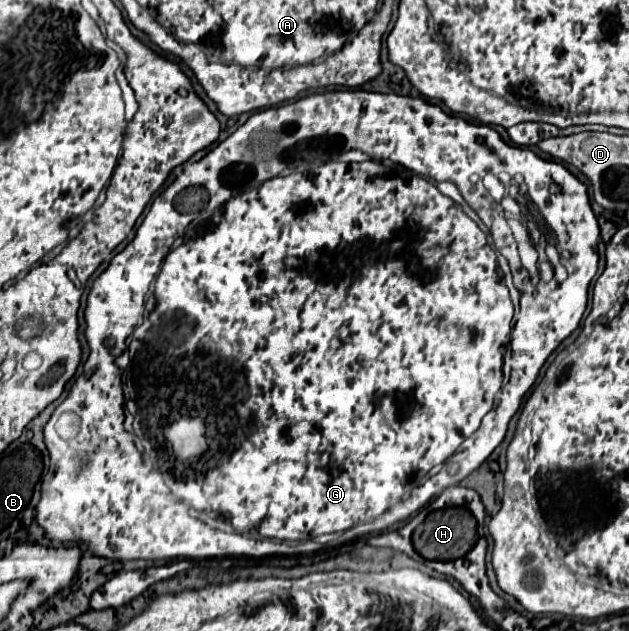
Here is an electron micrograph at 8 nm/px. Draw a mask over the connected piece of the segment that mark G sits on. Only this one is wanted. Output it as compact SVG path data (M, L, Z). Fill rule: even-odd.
M332 90L332 92L326 92L326 94L308 94L308 96L304 96L304 98L300 98L300 100L296 100L296 102L292 102L292 104L284 104L284 106L278 106L278 108L268 108L268 110L260 110L260 112L256 112L256 114L252 114L252 116L250 116L250 118L248 118L248 120L246 120L246 124L242 124L242 126L240 126L240 128L238 128L238 130L236 130L236 132L234 132L234 134L232 134L232 136L228 136L228 138L226 138L226 140L224 140L224 142L220 142L220 144L218 144L218 146L216 146L216 148L214 148L214 150L210 150L210 152L208 152L208 154L206 154L206 156L204 156L204 158L200 158L200 160L198 160L198 162L192 162L192 164L186 164L186 166L184 166L184 168L182 168L182 172L180 172L180 174L178 174L178 176L176 176L176 180L174 180L174 182L172 182L172 184L170 184L170 186L168 186L168 188L166 188L166 190L164 190L164 192L162 192L162 194L160 194L160 196L158 196L158 198L156 198L156 200L154 200L154 202L152 202L152 208L150 208L150 210L148 210L148 214L146 214L146 218L144 218L144 222L142 222L142 224L140 224L140 228L138 228L138 230L136 230L136 236L134 236L134 240L132 240L132 242L130 242L130 244L128 244L128 246L126 246L126 248L124 248L124 250L122 250L122 252L118 252L118 254L116 254L116 256L114 256L114 258L112 258L112 262L110 262L110 264L108 264L108 268L106 268L106 270L104 270L104 272L102 272L102 274L100 274L100 276L98 276L98 278L96 278L96 280L94 280L94 284L92 284L92 290L90 290L90 294L88 294L88 306L86 306L86 316L84 316L84 320L86 320L86 340L88 340L88 346L90 346L90 356L88 356L88 360L86 360L86 364L84 364L84 372L82 372L82 374L80 374L80 376L78 376L78 378L76 378L76 380L74 380L74 384L72 384L72 388L70 388L70 392L68 392L68 396L66 396L66 400L64 400L64 402L62 402L62 404L58 404L58 408L56 408L56 410L54 410L54 412L52 412L52 416L50 416L50 420L48 420L48 424L46 424L46 426L44 426L44 442L46 442L46 446L48 446L48 450L50 450L50 470L48 470L48 474L46 474L46 476L44 476L44 482L42 482L42 498L40 498L40 502L38 502L38 506L36 506L36 510L38 510L38 516L36 516L36 518L38 518L38 524L40 524L40 526L42 526L42 528L44 528L44 530L46 530L46 536L48 536L48 538L50 538L50 540L56 540L56 542L86 542L86 544L88 544L88 546L90 546L90 550L92 550L92 552L94 552L94 554L96 554L96 556L104 556L104 558L116 558L116 560L136 560L136 558L142 558L142 560L160 560L160 558L176 558L176 556L182 556L182 558L214 558L214 557L226 557L226 556L251 556L251 557L254 557L254 558L265 558L265 557L270 557L270 556L274 556L274 555L275 555L275 556L281 556L281 554L283 554L283 555L285 555L285 556L297 556L297 555L299 555L299 553L300 553L300 554L302 554L302 555L305 555L305 554L312 554L312 553L317 553L317 552L323 552L323 551L326 551L326 550L331 550L331 549L334 549L334 548L337 548L337 547L340 547L340 546L342 546L342 545L344 545L344 544L347 544L347 543L350 543L350 542L353 542L353 541L354 541L354 540L356 540L356 539L358 539L358 538L360 538L360 537L363 537L363 536L366 536L366 535L369 535L369 534L372 534L372 533L378 533L378 532L380 532L380 531L384 531L384 530L386 530L386 529L387 529L387 528L390 528L390 526L394 526L394 524L398 524L398 522L402 522L402 520L406 520L406 519L408 519L408 518L410 518L410 517L411 517L411 516L412 516L412 515L414 515L414 514L415 514L415 513L416 513L416 512L417 512L417 511L418 511L418 510L420 510L420 509L421 509L421 508L423 508L423 507L425 507L425 506L426 506L426 505L427 505L427 504L428 504L428 503L430 503L430 501L431 501L431 500L432 500L432 499L434 499L434 498L436 498L436 497L437 497L437 496L439 496L439 495L440 495L440 494L441 494L441 493L442 493L442 492L443 492L443 491L444 491L444 488L446 488L446 486L452 486L452 484L458 484L458 482L462 482L462 480L464 480L464 478L466 478L466 476L468 476L468 474L470 474L470 472L474 472L474 470L476 470L476 468L478 468L478 466L480 466L480 464L482 464L482 462L484 462L484 460L486 460L486 458L488 458L488 456L490 456L490 454L492 454L492 452L494 452L494 448L496 448L496 446L498 446L498 444L500 444L500 442L502 442L502 440L504 440L504 436L506 436L506 428L508 428L508 422L510 422L510 418L512 418L512 416L514 416L514 414L516 414L516 412L518 412L518 408L520 408L520 404L522 404L522 400L524 400L524 394L526 394L526 392L528 392L528 390L530 390L530 386L532 386L532 384L534 384L534 382L536 382L536 378L538 378L538 374L540 374L540 368L542 368L542 364L544 364L544 362L546 362L546 358L548 358L548 356L550 356L550 354L552 354L552 352L554 352L554 350L556 350L556 348L558 348L558 344L560 344L560 342L562 342L562 340L564 340L564 338L566 338L566 336L570 336L570 334L572 334L572 332L574 332L574 330L576 330L576 328L578 328L578 324L580 324L580 320L582 320L582 314L584 314L584 310L586 310L586 302L588 302L588 286L590 286L590 282L592 282L592 278L594 278L594 274L596 274L596 270L598 270L598 260L599 260L599 256L598 256L598 243L599 243L599 242L600 242L600 228L599 228L599 225L598 225L598 220L596 220L596 216L594 216L594 212L592 212L592 208L590 208L590 200L588 200L588 194L586 194L586 186L584 186L584 184L582 184L582 182L580 182L580 180L578 180L578 178L576 178L576 176L574 176L574 174L572 174L572 172L570 172L570 170L566 170L566 168L564 168L564 166L562 166L562 164L558 164L558 162L554 162L554 160L544 160L544 158L540 158L540 156L536 156L536 154L534 154L534 152L532 152L532 150L528 150L528 148L518 148L518 146L508 146L508 144L506 144L506 142L504 142L504 140L502 140L502 138L500 138L500 134L498 134L498 132L496 132L496 130L494 130L494 128L490 128L490 126L484 126L484 124L480 124L480 126L476 126L476 124L470 124L470 122L466 122L466 120L464 120L464 118L458 118L458 116L450 116L450 114L446 114L446 112L444 112L444 110L440 110L440 106L434 106L434 104L428 104L428 102L426 102L426 100L422 100L422 98L410 98L410 96L400 96L400 94L380 94L380 92L366 92L366 90ZM354 148L358 148L358 150L362 150L362 152L364 152L364 154L368 154L368 156L370 156L370 158L374 158L374 160L368 160L368 162L350 162L350 164L344 164L344 162L340 162L340 160L332 160L332 158L334 158L334 156L338 156L338 154L340 154L340 152L348 152L348 150L354 150ZM384 158L386 158L386 160L391 160L391 161L392 161L392 162L398 162L398 164L402 164L402 166L406 166L406 168L410 168L410 170L414 170L414 172L418 172L418 174L422 174L422 176L418 176L418 174L414 174L414 172L410 172L410 174L400 174L400 172L396 172L396 170L388 170L388 168L386 168L386 166L384 166L384 164L382 164L382 160L384 160ZM302 164L312 164L312 166L316 166L316 168L312 168L312 170L306 170L306 172L302 172ZM503 172L505 172L505 173L508 173L508 174L510 174L510 172L520 172L520 174L522 174L522 176L524 176L524 182L526 182L526 184L528 184L528 194L530 194L530 196L532 196L532 202L534 202L534 204L536 204L536 206L540 206L540 212L542 212L542 216L543 216L543 218L544 218L544 220L545 220L545 223L546 223L546 224L548 224L548 227L550 227L550 228L552 228L552 230L554 230L554 232L556 232L556 236L558 236L558 242L560 242L560 246L562 246L562 248L564 248L564 250L568 250L568 252L570 252L570 256L568 256L568 258L566 258L566 260L562 260L562 264L564 264L564 268L566 268L566 270L568 270L568 278L566 278L566 280L564 280L564 282L560 282L560 284L558 284L558 282L548 282L548 283L546 283L546 284L544 284L544 283L542 283L542 284L541 284L541 285L540 285L540 286L539 286L539 288L538 288L538 291L541 291L541 292L542 292L542 293L541 293L541 294L538 294L538 298L534 298L534 296L532 296L532 284L530 284L530 278L528 278L528 270L526 270L526 268L524 268L524 266L522 266L522 264L520 264L520 257L519 257L519 254L518 254L518 249L517 249L517 244L516 244L516 242L514 242L514 236L512 236L512 230L510 230L510 226L508 226L508 222L506 222L506 218L504 218L504 216L502 216L502 214L500 214L500 212L498 212L498 208L494 208L494 204L492 204L492 202L490 202L490 198L488 198L488 192L486 192L486 188L484 188L484 186L482 186L482 178L484 178L484 176L486 176L486 174L492 174L492 175L494 175L494 176L497 176L497 177L498 177L498 176L499 176L499 174L501 174L501 173L503 173ZM432 180L434 180L434 182L442 182L442 180L450 180L450 182L454 182L454 184L456 184L456 186L458 186L458 190L460 190L460 192L462 192L462 196L464 196L464 200L466 200L466 202L470 202L470 206L472 206L472 208L474 208L474 210L476 210L476 212L478 212L478 216L480 216L480 220L482 220L482 222L484 222L484 224L486 224L486 226L488 226L488 230L490 230L490 234L492 234L492 240L494 240L494 244L496 244L496 248L498 248L498 250L500 250L500 254L502 254L502 256L506 256L506 260L508 260L508 262L510 262L510 268L512 268L512 276L514 276L514 284L516 284L516 288L518 288L518 290L520 290L520 292L522 292L522 296L520 296L520 314L518 314L518 320L516 320L516 324L514 324L514 328L512 328L512 344L510 344L510 358L509 358L509 359L508 359L508 360L510 360L510 361L508 361L508 363L507 363L507 365L508 365L508 366L509 366L509 369L510 369L510 365L511 365L511 372L510 372L510 379L509 379L509 380L508 380L508 384L506 384L506 386L502 386L502 380L503 380L503 374L502 374L502 360L504 360L504 352L506 352L506 344L508 344L508 336L510 336L510 326L512 326L512 316L514 316L514 306L512 306L512 300L510 300L510 294L508 294L508 288L506 288L506 284L504 284L504 278L502 278L502 272L500 272L500 270L498 270L498 262L496 262L496 252L494 252L494 250L492 250L492 248L490 248L490 246L488 246L488 238L486 238L486 234L484 234L484 232L482 232L482 230L480 230L480 228L478 228L478 224L476 224L476 222L474 222L474 220L470 220L470 218L468 218L468 216L466 216L466 214L464 214L464 212L462 212L462 206L460 206L460 204L456 204L456 202L454 202L454 200L450 200L450 198L448 198L448 196L444 196L444 194L440 194L440 190L438 190L438 188L436 188L436 184L434 184L434 182L432 182ZM188 198L202 198L202 210L204 210L204 208L210 208L210 210L214 210L214 208L216 208L216 210L214 210L214 212L212 212L212 216L208 216L208 218L206 218L206 220L194 220L194 224L188 224L188 222L190 222L190 220L188 220L188 216L184 216L184 214L180 214L180 212L178 212L178 210L194 210L194 208L192 208L192 202L188 202ZM178 236L180 236L180 238L182 238L182 244L180 244L180 246L176 246L176 248L174 248L174 250L172 250L172 254L168 254L168 252L170 252L170 246L172 246L172 242L174 242L174 240L176 240L176 238L178 238ZM154 278L156 278L156 282L154 282L154 298L156 298L156 304L154 304L154 310L152 310L152 312L150 312L150 314L148 314L148 322L150 322L150 324L146 324L146 330L138 330L138 332L140 332L140 334L138 334L138 336L136 336L136 338L134 338L134 342L132 342L132 346L130 346L130 364L128 364L128 366L126 366L126 368L124 368L124 370L122 370L122 378L120 378L120 368L118 368L118 366L116 366L116 362L114 362L114 360L116 360L116 358L118 358L118 356L120 356L120 354L122 354L122 352L124 352L124 351L125 351L125 350L126 350L126 349L127 349L127 345L126 345L126 338L128 338L128 336L130 336L130 334L132 334L132 330L134 330L134 326L136 326L136 324L140 324L140 322L142 322L142 318L144 318L144 298L146 298L146 295L147 295L147 294L148 294L148 292L149 292L149 290L150 290L150 288L151 288L151 286L152 286L152 285L151 285L151 284L152 284L152 280L154 280ZM122 406L126 406L126 410L128 410L128 412L136 412L136 414L134 414L134 426L132 426L132 432L128 432L128 430L126 430L126 426L124 426L124 412L122 412L122 410L124 410L124 408L122 408ZM158 412L160 412L160 414L172 414L172 422L174 422L174 424L176 424L176 426L174 426L174 428L176 428L176 432L174 432L174 430L172 430L172 428L170 428L170 426L168 426L168 418L160 418L160 416L158 416ZM69 431L72 431L72 432L74 432L74 438L71 438L71 436L70 436L70 438L69 438L69 433L68 433L68 432L69 432ZM132 436L134 436L134 438L136 438L136 436L138 436L138 438L140 438L140 442L142 442L142 446L144 446L144 452L142 452L142 454L144 454L144 456L148 456L148 462L150 462L150 464L154 464L154 466L158 466L158 468L162 468L162 472L161 472L161 471L159 471L159 470L158 470L158 469L155 469L155 467L153 467L153 468L152 468L152 469L151 469L151 470L150 470L150 469L149 469L149 464L144 464L144 458L142 458L142 454L140 454L140 452L138 452L138 448L136 448L136 444L134 444L134 440L132 440ZM165 480L170 480L170 482L172 482L172 490L174 490L174 494L176 494L176 496L178 496L178 498L176 498L176 496L174 496L174 494L172 494L172 490L170 490L170 488L168 488L168 485L167 485L167 484L166 484L166 482L165 482Z

